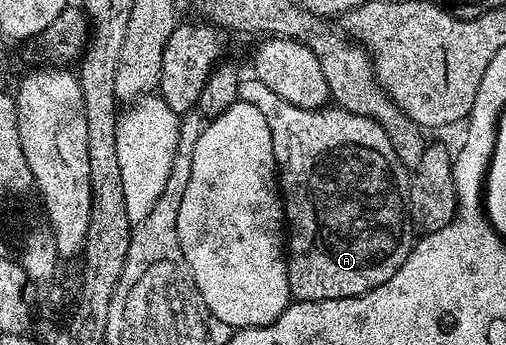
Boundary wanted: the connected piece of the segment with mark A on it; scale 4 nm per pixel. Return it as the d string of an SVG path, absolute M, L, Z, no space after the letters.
M254 77L241 78L239 102L254 105L254 109L266 117L266 125L270 125L278 186L284 204L288 284L292 299L301 303L349 299L390 281L394 273L401 271L406 257L412 252L414 231L406 202L410 171L398 161L398 153L394 153L394 145L390 145L390 137L386 137L382 125L369 115L350 113L335 105L325 105L318 111L298 109L298 105L282 101L274 89Z

